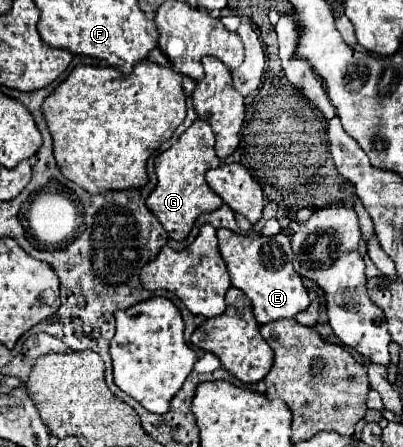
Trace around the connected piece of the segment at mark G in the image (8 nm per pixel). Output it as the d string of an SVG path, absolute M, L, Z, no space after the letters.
M196 119L170 149L166 149L164 153L156 157L158 185L146 199L146 205L158 217L158 221L162 223L162 227L168 231L172 239L176 241L184 239L192 231L194 221L202 213L216 211L222 205L222 199L208 187L204 179L206 171L218 165L220 165L220 159L214 151L212 127L202 119Z

